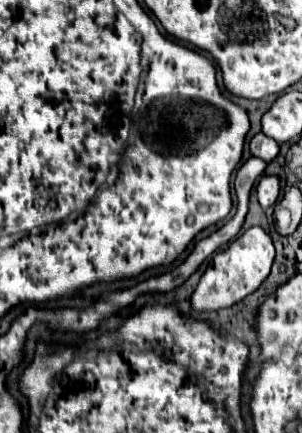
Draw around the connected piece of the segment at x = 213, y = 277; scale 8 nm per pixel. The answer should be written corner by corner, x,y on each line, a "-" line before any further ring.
260,226
248,228
236,240
232,240
224,252
218,252
212,258
212,262
208,264
206,272
200,278
198,288
192,294
192,308
198,312
212,312
212,310
228,308
228,306
244,300
268,278
268,274
272,270
274,254
276,254
276,250
274,250
272,238

